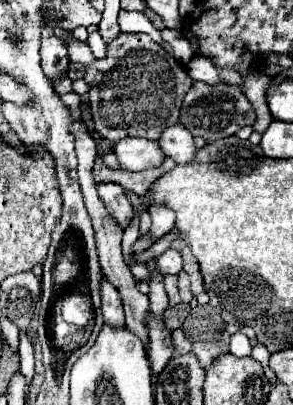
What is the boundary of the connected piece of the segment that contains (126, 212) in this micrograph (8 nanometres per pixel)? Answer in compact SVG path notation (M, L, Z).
M100 183L98 193L108 213L120 223L120 227L126 227L134 215L134 207L130 199L126 197L126 189L122 189L122 185L118 183Z

